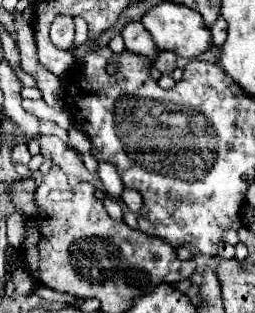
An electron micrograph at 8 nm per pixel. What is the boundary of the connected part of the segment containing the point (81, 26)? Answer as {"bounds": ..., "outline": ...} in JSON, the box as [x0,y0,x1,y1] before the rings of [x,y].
{"bounds":[73,18,87,48],"outline":[[[75,18],[75,42],[73,46],[79,48],[87,42],[87,24],[83,22],[83,18]]]}

